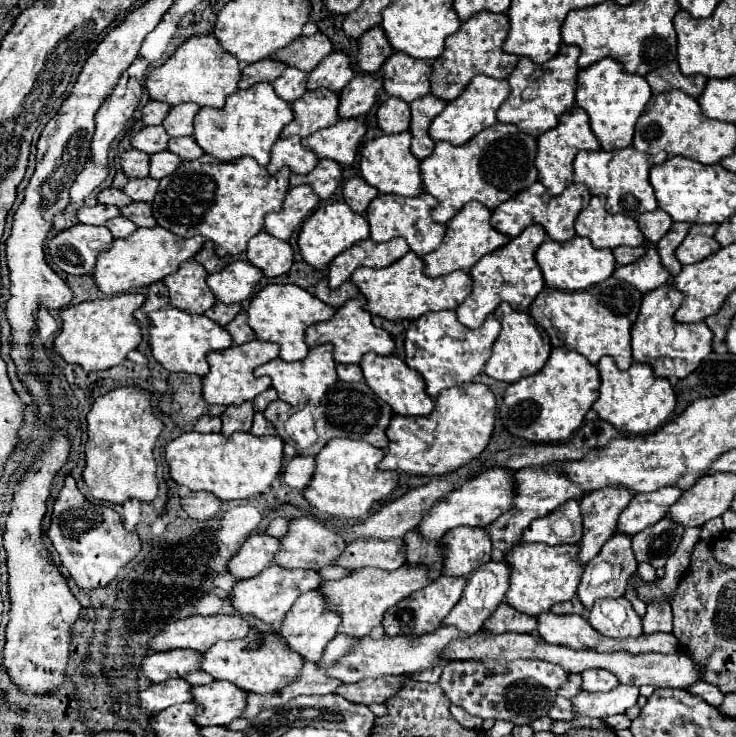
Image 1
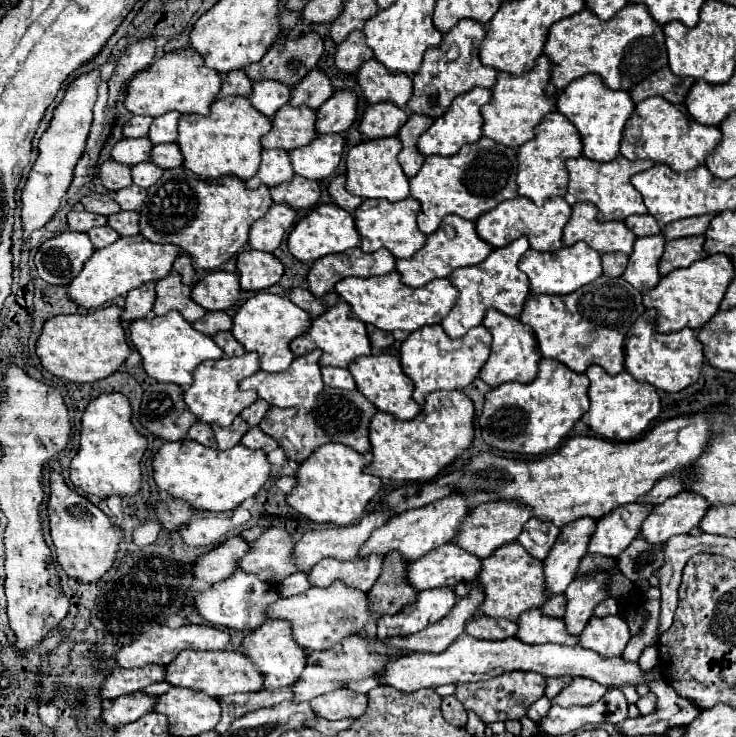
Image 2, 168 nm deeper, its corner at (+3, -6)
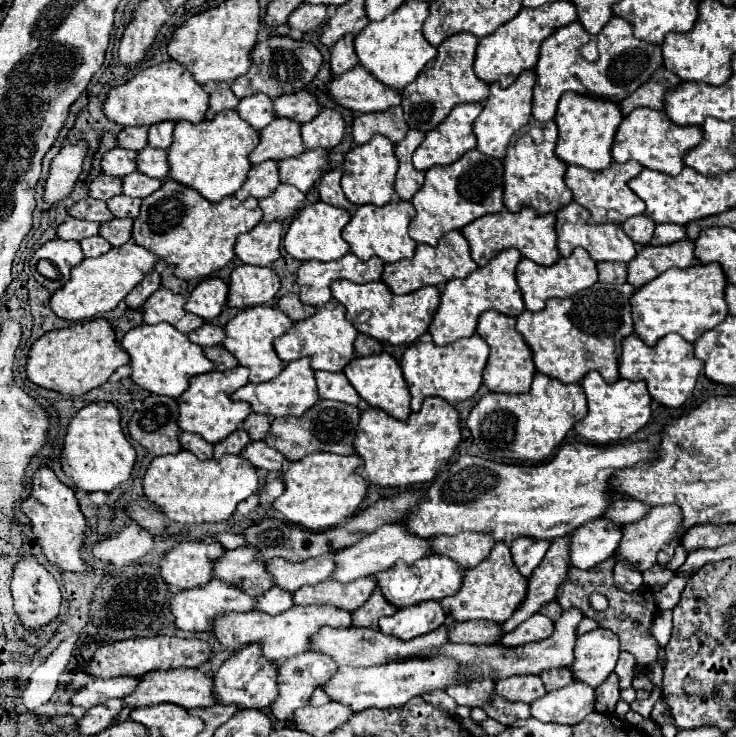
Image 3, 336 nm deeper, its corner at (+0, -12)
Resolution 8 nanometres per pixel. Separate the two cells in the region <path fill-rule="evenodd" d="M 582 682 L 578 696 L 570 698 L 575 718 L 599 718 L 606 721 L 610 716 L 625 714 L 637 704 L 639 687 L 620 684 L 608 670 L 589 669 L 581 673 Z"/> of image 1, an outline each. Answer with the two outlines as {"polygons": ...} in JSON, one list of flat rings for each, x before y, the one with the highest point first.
{"polygons":[[[602,668,583,671,581,676,580,690,584,692,609,692,615,686,620,685,615,675]],[[617,685,609,692,579,692,578,696,570,698,572,715,575,718,599,718,606,721,610,716,625,714,628,708,637,704,639,687]]]}

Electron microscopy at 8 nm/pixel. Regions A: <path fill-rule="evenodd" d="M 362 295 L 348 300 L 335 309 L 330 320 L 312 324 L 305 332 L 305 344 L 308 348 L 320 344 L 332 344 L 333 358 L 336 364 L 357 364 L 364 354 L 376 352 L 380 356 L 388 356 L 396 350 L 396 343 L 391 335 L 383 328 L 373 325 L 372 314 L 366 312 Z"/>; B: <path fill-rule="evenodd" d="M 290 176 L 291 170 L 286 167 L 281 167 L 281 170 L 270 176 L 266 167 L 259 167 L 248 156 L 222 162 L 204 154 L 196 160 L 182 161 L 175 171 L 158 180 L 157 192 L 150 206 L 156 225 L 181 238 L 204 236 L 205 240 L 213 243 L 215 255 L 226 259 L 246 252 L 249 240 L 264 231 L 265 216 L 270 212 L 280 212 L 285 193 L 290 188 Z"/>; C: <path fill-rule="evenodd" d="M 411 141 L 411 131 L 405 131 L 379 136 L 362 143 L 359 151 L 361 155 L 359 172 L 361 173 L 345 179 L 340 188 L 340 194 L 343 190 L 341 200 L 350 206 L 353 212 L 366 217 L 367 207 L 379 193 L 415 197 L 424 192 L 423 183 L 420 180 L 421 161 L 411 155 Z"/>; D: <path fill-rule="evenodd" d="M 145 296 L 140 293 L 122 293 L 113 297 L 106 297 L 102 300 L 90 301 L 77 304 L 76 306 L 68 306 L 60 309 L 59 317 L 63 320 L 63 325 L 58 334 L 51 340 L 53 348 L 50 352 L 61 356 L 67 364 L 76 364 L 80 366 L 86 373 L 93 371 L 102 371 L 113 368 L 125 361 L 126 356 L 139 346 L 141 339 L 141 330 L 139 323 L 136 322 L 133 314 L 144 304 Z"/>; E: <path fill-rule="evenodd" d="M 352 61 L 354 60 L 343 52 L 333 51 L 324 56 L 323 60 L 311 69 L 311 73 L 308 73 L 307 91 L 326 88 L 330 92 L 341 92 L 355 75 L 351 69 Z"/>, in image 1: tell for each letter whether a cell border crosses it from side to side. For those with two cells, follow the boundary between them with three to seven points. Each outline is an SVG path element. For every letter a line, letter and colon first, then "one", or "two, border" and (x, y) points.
A: one
B: one
C: two, border (359, 175), (370, 185), (380, 192)
D: one
E: one

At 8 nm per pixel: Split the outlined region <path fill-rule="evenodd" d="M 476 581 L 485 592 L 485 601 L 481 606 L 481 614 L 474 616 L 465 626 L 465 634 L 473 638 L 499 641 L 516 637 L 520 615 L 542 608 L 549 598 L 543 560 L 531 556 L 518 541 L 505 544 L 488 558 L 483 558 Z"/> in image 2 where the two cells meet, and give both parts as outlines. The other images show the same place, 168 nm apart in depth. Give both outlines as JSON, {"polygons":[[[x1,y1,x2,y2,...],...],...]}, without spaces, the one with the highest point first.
{"polygons":[[[518,541,505,544,488,558,482,559,482,567,476,581,485,592,481,613,494,618,506,618,517,622,523,612,542,608,548,601,543,560,531,556]],[[484,615,474,616,465,626,465,634,473,638,499,641,516,637,518,624,506,618,494,618]]]}

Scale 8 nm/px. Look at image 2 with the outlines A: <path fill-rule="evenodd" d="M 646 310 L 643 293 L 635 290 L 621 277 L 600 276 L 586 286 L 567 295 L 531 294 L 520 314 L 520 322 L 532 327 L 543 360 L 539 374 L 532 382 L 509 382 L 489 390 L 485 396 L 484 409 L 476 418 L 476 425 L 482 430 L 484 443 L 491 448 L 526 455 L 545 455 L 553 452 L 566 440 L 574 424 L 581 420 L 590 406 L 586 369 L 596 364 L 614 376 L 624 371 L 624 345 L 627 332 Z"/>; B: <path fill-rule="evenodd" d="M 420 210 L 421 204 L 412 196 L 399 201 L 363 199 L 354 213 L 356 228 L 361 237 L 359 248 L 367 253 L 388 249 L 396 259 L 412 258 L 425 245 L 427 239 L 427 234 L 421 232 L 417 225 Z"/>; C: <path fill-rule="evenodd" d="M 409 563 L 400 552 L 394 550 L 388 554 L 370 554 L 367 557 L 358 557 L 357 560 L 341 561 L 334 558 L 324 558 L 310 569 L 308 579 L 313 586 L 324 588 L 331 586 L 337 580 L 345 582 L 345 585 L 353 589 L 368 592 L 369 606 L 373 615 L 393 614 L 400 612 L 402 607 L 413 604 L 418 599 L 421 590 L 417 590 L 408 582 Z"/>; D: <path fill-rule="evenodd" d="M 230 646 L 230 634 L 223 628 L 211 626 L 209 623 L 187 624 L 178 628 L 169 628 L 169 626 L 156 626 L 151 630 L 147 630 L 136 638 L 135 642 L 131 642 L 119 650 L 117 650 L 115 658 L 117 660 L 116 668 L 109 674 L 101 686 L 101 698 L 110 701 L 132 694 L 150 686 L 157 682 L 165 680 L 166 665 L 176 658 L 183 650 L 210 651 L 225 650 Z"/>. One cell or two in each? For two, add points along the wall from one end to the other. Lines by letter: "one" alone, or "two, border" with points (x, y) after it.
A: two, border (543, 358), (557, 359), (577, 373), (585, 373)
B: one
C: two, border (385, 555), (380, 574), (368, 592)
D: two, border (165, 665), (146, 664), (131, 668), (119, 667)

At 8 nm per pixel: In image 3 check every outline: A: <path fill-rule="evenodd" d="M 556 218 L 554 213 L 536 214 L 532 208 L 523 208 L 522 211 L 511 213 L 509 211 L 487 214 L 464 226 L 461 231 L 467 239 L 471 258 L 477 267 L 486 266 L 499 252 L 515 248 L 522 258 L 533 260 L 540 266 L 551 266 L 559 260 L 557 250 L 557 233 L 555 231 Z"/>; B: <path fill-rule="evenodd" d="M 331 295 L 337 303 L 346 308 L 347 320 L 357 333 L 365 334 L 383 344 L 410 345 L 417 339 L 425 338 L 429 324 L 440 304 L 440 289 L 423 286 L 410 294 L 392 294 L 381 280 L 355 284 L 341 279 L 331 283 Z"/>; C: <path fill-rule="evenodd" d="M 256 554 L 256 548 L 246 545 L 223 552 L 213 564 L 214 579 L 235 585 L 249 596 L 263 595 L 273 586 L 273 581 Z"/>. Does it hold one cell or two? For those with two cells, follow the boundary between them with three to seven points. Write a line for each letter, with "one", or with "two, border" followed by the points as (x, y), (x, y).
A: one
B: one
C: one

